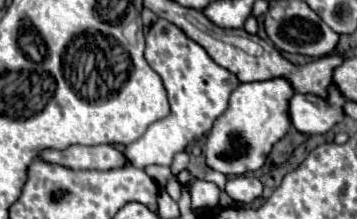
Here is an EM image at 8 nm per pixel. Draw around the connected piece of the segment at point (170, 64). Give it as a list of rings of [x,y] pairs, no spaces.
[[[156,19],[156,23],[148,29],[144,57],[164,83],[170,103],[170,115],[162,121],[152,123],[138,141],[126,145],[126,149],[122,151],[128,165],[138,169],[146,169],[148,165],[172,165],[176,153],[184,151],[190,143],[198,141],[212,129],[218,115],[226,111],[230,93],[240,83],[238,77],[220,67],[204,47],[200,47],[182,29],[166,19]]]

